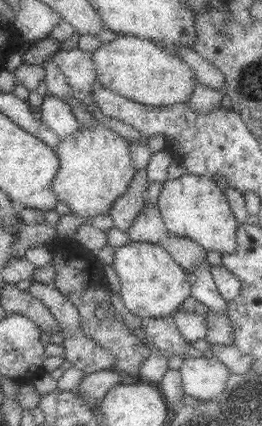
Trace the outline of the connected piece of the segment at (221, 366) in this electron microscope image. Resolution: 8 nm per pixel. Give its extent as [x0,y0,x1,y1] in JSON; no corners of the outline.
[180,357,232,400]

